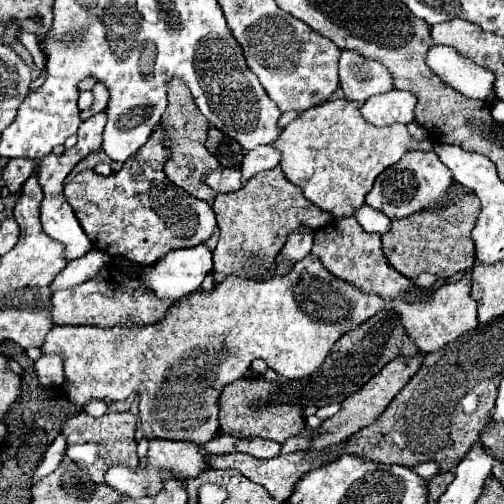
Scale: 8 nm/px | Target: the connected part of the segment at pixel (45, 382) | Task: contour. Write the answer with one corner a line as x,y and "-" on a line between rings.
41,356
35,362
35,372
41,386
59,386
65,378
63,362
59,356

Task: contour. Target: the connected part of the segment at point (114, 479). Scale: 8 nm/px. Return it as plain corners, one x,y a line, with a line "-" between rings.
151,438
149,440
149,450
145,456
145,464
137,468
129,468
125,464
115,464
107,470
107,484
117,490
123,496
129,498
143,498
143,496
155,496
165,488
165,474
173,474
181,488
185,488
185,482
189,478
195,478
197,474
209,470
209,462
205,456
203,446
197,446
195,442
185,442
185,440
165,440
165,438

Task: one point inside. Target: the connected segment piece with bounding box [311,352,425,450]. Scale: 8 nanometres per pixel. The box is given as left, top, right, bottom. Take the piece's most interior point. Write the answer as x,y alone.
364,407

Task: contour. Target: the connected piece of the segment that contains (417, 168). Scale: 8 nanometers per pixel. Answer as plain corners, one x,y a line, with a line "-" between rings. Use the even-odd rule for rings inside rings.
411,150
407,152
397,164
389,166
381,176
377,176
371,192
365,196
365,202
389,218
403,218
419,210
437,210
447,204
455,202
455,190
457,182
453,174
449,174
449,168
437,158
437,154

